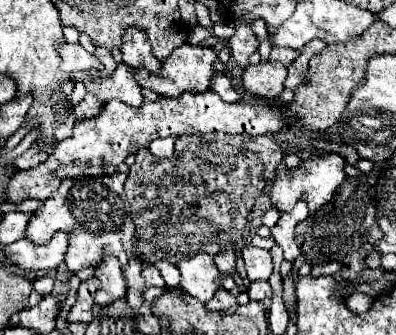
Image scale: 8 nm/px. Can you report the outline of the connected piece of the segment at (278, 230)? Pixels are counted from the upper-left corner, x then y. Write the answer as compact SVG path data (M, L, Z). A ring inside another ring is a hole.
M300 200L292 212L286 212L280 216L278 224L272 228L272 236L276 240L276 244L284 250L284 258L288 262L294 264L294 260L300 256L300 248L294 242L294 228L300 220L304 220L308 216L308 208L306 202Z

